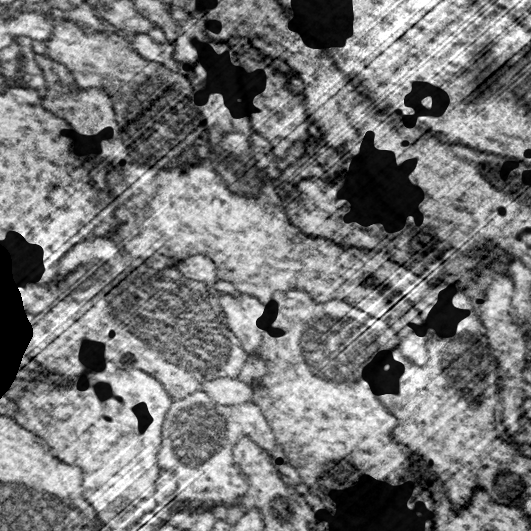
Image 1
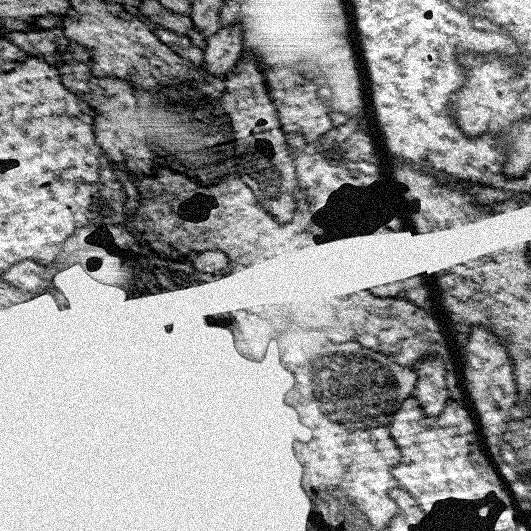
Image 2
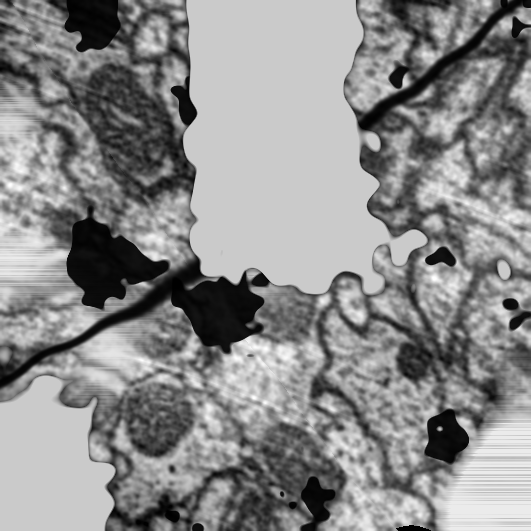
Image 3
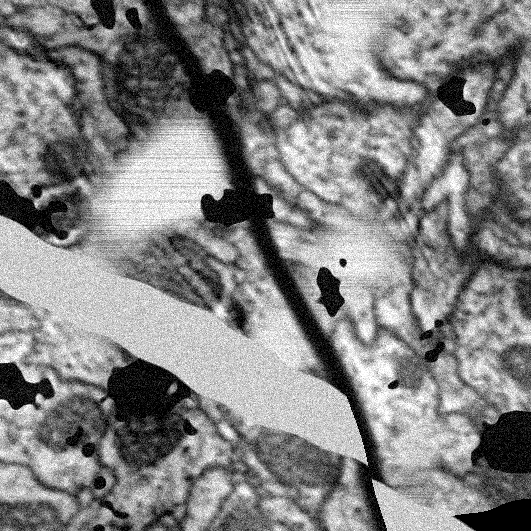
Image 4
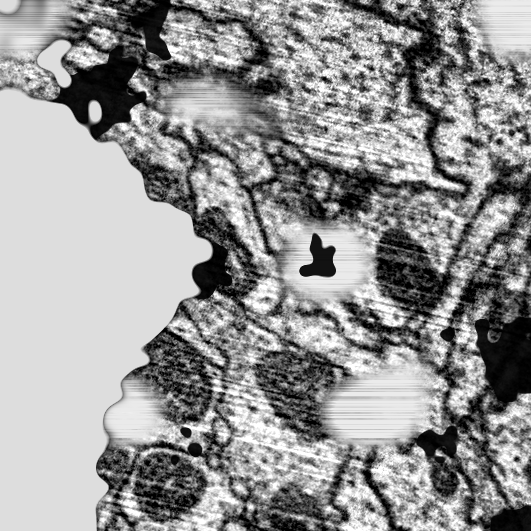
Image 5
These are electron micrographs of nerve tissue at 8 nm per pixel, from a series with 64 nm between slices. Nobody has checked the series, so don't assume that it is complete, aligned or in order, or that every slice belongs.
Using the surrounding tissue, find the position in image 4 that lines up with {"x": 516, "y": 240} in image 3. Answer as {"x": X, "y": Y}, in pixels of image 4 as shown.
{"x": 513, "y": 246}

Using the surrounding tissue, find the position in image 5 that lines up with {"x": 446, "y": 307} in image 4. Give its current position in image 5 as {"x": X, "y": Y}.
{"x": 485, "y": 405}

